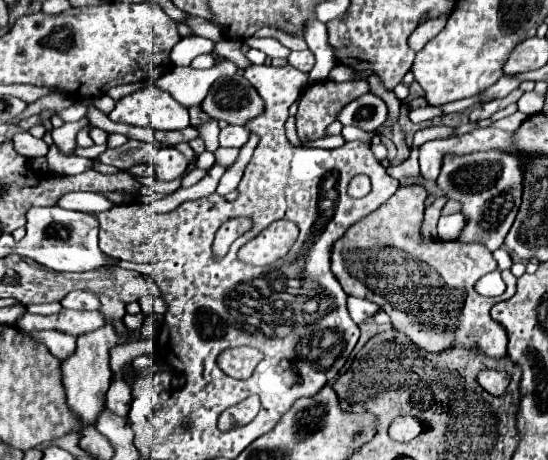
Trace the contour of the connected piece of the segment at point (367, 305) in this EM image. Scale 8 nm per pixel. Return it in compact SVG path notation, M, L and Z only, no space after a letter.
M348 296L348 310L350 310L350 316L356 324L362 324L366 322L374 312L378 312L380 308L374 306L370 300L362 300L362 298L354 298L354 296Z

